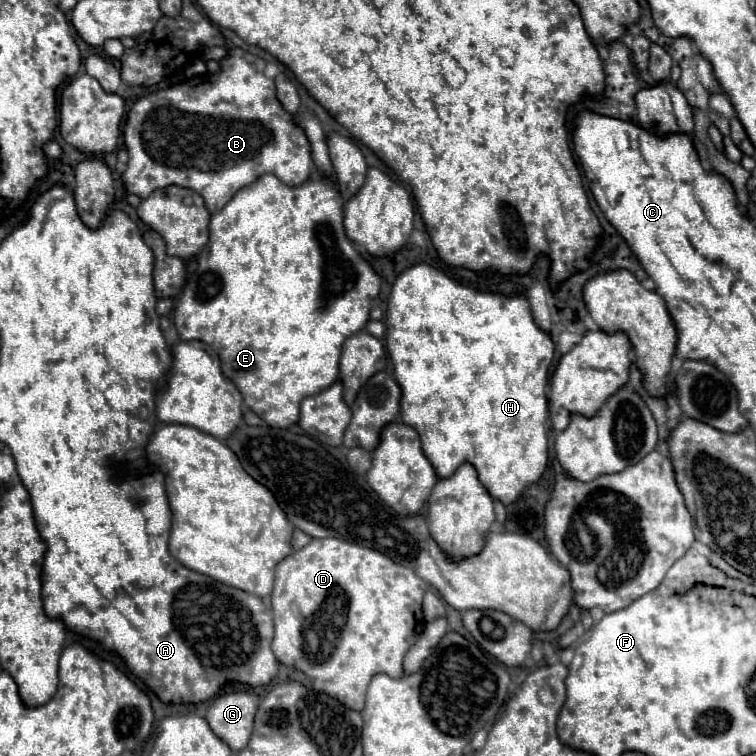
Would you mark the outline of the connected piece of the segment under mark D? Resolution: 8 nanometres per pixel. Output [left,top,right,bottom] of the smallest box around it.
[271,538,429,710]

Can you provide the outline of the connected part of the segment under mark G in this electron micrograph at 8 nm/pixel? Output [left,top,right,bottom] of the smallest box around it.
[209,690,259,752]

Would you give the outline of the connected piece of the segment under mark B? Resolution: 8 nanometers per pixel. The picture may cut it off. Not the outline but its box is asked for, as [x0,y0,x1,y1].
[123,48,311,214]

